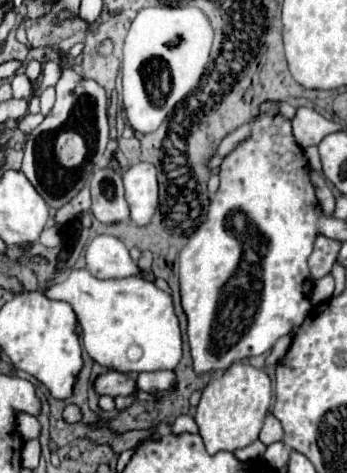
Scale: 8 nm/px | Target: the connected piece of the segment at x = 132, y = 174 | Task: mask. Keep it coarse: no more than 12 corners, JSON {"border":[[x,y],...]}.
{"border":[[156,169],[124,171],[130,219],[146,227],[158,207]]}

